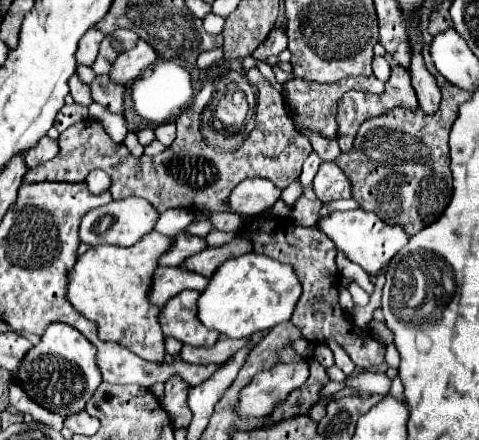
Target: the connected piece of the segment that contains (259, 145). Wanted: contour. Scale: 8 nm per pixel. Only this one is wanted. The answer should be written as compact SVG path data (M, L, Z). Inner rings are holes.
M253 67L247 71L247 79L255 79L257 89L257 125L245 143L233 151L223 155L205 153L205 145L201 139L199 121L197 121L197 99L177 117L177 139L173 141L171 149L157 157L141 157L135 159L125 145L113 143L113 139L105 133L101 123L95 119L83 119L71 125L67 131L59 135L59 153L35 167L29 169L23 181L85 181L89 171L103 169L111 175L111 195L115 201L139 195L147 199L155 211L163 213L171 207L181 209L211 209L211 211L229 211L225 201L235 185L239 185L247 177L265 177L273 181L279 189L285 189L301 175L301 165L307 155L313 151L307 137L295 131L293 123L287 117L283 107L281 93ZM197 137L201 139L197 143Z

